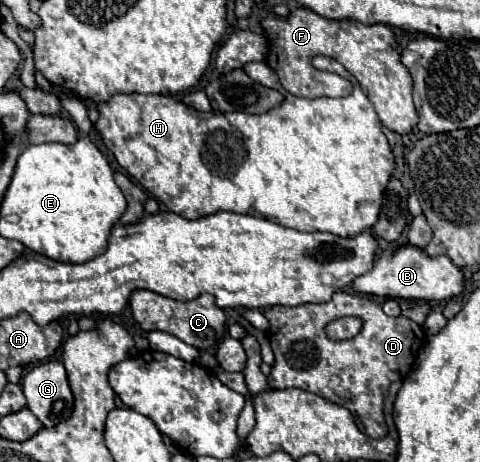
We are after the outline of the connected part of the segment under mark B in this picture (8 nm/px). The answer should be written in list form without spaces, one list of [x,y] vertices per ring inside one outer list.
[[[400,246],[392,256],[388,256],[388,250],[382,250],[374,258],[374,266],[364,276],[358,276],[352,282],[354,292],[360,294],[372,294],[382,298],[404,298],[404,300],[450,300],[452,296],[458,296],[462,292],[464,276],[460,268],[456,268],[450,258],[446,256],[428,256],[418,246]]]

